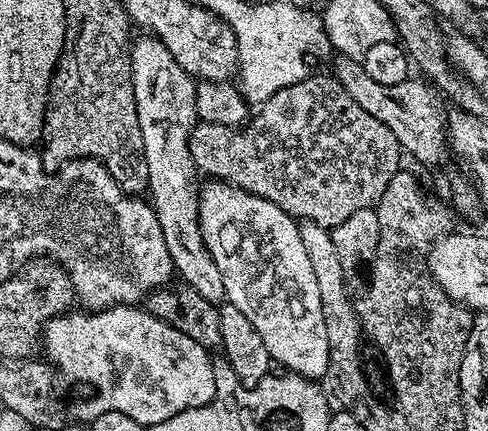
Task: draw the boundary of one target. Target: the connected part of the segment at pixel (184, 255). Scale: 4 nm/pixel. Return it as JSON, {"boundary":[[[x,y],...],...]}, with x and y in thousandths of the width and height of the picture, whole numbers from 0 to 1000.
{"boundary":[[[305,336],[293,343],[289,374],[297,378],[297,406],[305,434],[301,457],[320,492],[320,506],[326,508],[336,559],[344,568],[346,594],[355,603],[361,631],[367,629],[365,640],[420,696],[445,708],[451,705],[451,696],[457,698],[463,691],[457,647],[449,638],[447,619],[428,596],[420,568],[412,564],[410,455],[389,406],[400,385],[398,376],[375,360],[373,367],[371,360],[346,343],[314,346],[314,355],[305,355]]]}

